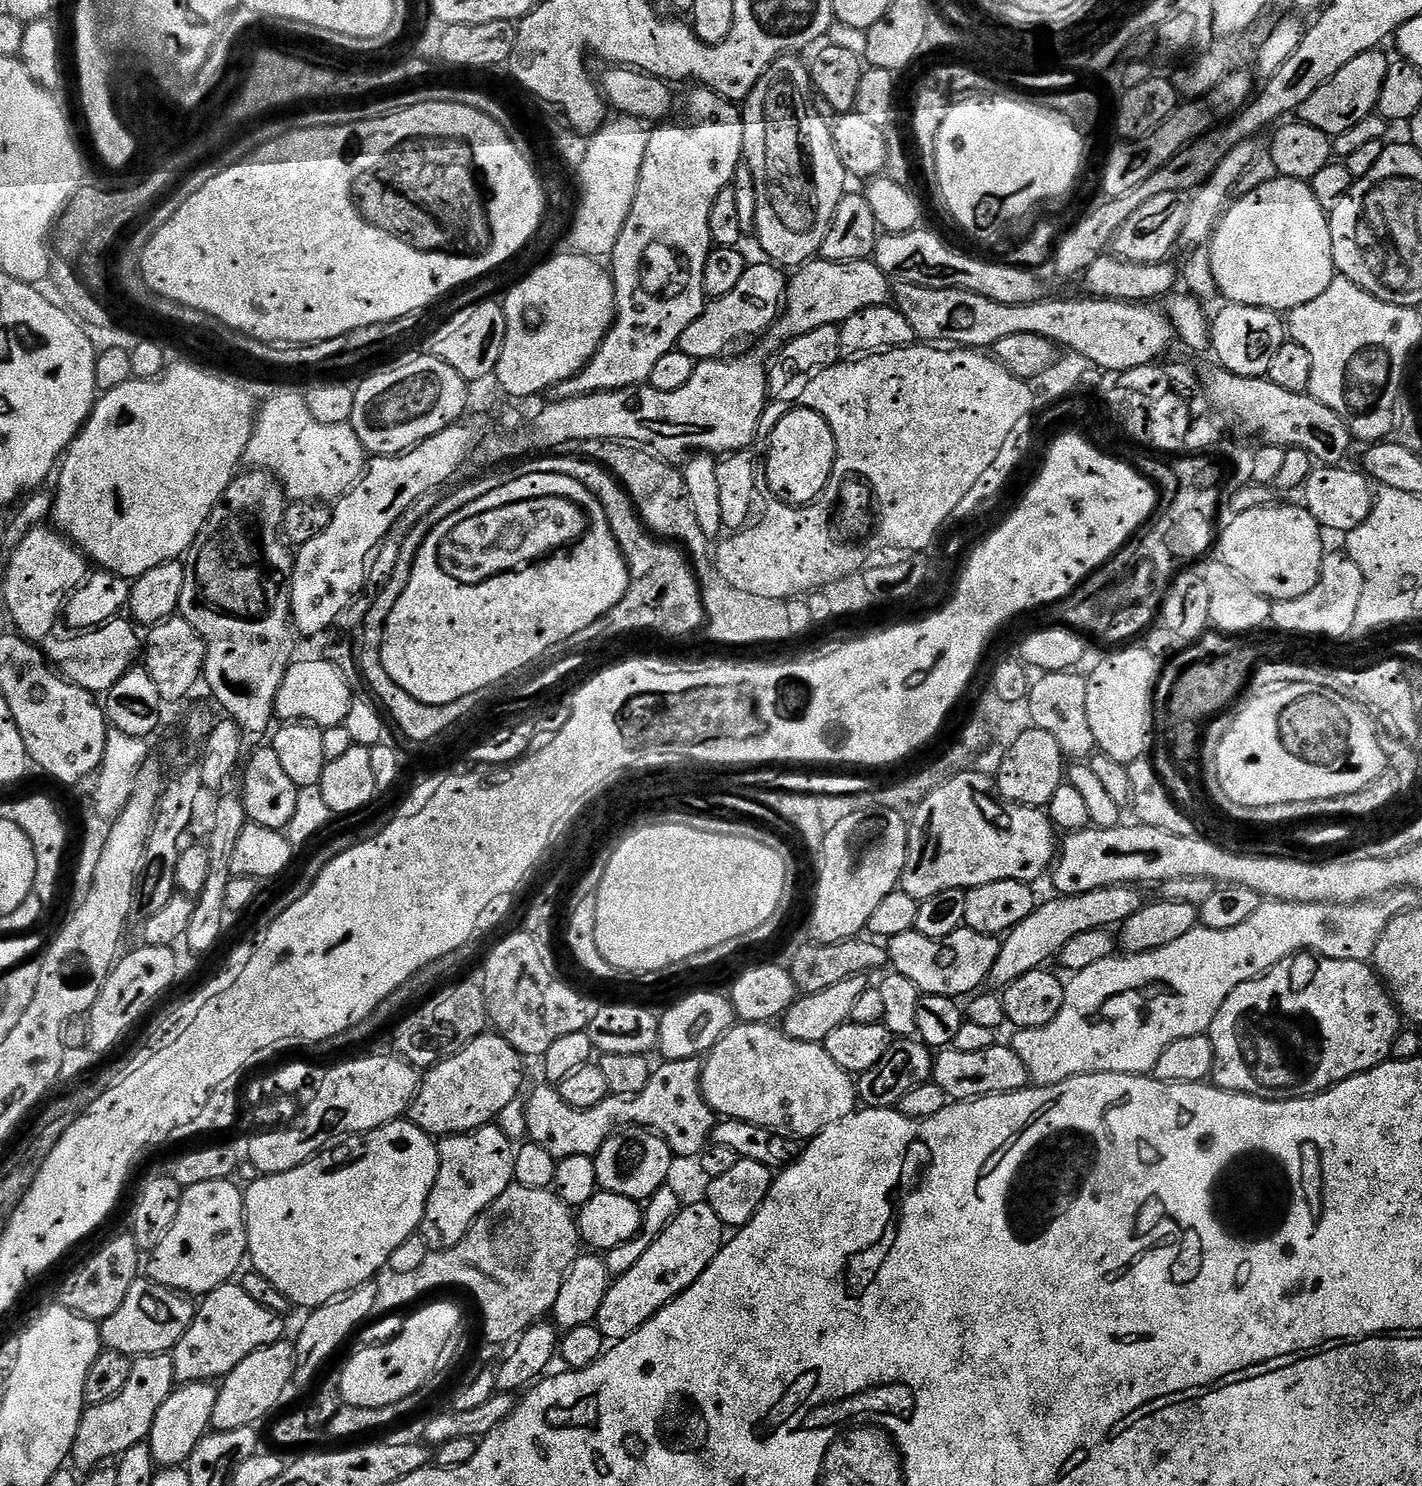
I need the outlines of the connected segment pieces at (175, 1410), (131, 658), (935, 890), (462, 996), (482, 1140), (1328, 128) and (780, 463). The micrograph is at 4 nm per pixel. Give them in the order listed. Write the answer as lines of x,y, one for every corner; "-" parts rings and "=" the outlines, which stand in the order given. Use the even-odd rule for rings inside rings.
212,1382
180,1384
173,1388
170,1398
162,1402
158,1414
154,1414
154,1426
146,1441
155,1463
160,1468
179,1468
187,1465
198,1442
202,1442
202,1438
208,1435
212,1428
217,1391
217,1385
=
117,618
100,628
83,634
72,634
69,640
60,640
46,648
46,656
58,669
61,676
71,680
79,688
93,694
106,694
137,663
142,652
142,636
135,632
127,619
=
973,770
950,778
925,798
908,825
906,866
900,875
899,891
921,901
934,898
934,894
942,894
942,890
967,890
986,886
990,882
1017,880
1032,884
1044,871
1045,875
1053,867
1058,855
1058,832
1047,811
1025,804
1009,804
993,795
993,788
993,777
=
452,984
433,1000
428,1000
417,1012
412,1012
396,1028
395,1055
420,1070
427,1070
458,1054
474,1038
485,1035
489,1027
488,1007
483,987
476,984
=
495,1123
466,1134
445,1136
439,1141
438,1147
440,1149
438,1178
434,1182
434,1190
430,1190
430,1198
426,1202
424,1217
418,1229
419,1235
426,1238
429,1249
432,1250
458,1246
458,1242
466,1238
470,1226
474,1226
476,1219
514,1183
516,1178
514,1162
517,1145
510,1138
506,1138
506,1134
=
1377,50
1358,54
1358,58
1346,62
1346,66
1342,66
1342,70
1338,70
1338,74
1330,78
1330,82
1318,86
1318,90
1314,90
1310,98
1306,98
1298,113
1299,119
1335,138
1342,134
1342,130
1350,130
1350,126
1362,122
1362,118
1373,115
1390,63
1389,57
1384,57
1382,53
1383,51
=
803,406
785,411
766,438
766,482
775,499
792,507
813,503
831,483
836,443
829,423
817,411

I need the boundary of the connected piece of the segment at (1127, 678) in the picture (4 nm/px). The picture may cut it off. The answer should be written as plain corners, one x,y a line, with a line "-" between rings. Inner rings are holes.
1132,646
1113,651
1116,652
1113,656
1106,657
1093,672
1087,673
1086,714
1090,714
1090,730
1094,730
1097,749
1114,758
1114,762
1130,765
1149,751
1154,725
1152,693
1162,668
1144,646
1128,647

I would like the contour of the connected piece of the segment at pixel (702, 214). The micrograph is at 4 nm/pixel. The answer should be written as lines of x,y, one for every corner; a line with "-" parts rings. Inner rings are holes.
703,86
693,89
688,96
688,116
692,119
689,124
664,122
649,131
634,206
610,257
612,285
616,291
616,320
588,365
577,376
571,376
559,385
561,397
589,396
595,392
647,385
657,362
674,351
682,334
686,334
686,326
693,324
704,312
704,271
706,258
714,247
710,234
710,209
714,207
714,198
731,185
736,167
742,162
744,117
733,101

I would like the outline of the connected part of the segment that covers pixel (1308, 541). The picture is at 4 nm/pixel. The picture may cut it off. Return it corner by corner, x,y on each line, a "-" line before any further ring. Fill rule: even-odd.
1282,504
1232,516
1224,533
1222,528
1218,536
1219,559
1223,564
1273,602
1302,598
1306,590
1314,590
1314,582
1320,577
1320,563
1326,555
1321,526
1307,508

